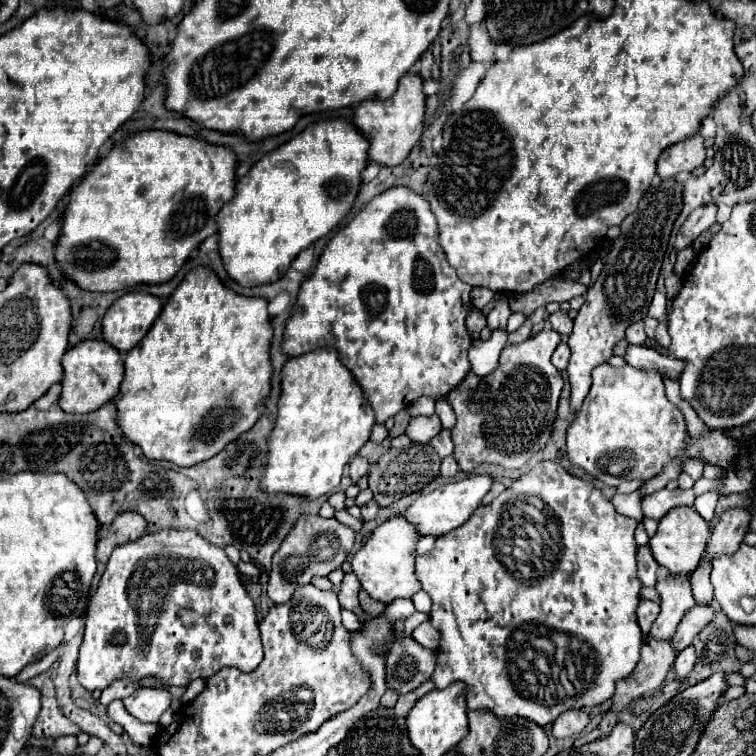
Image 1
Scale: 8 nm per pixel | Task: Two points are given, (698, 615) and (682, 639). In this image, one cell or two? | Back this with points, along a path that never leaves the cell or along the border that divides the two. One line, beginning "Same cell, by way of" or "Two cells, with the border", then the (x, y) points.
Same cell, by way of (687, 627)

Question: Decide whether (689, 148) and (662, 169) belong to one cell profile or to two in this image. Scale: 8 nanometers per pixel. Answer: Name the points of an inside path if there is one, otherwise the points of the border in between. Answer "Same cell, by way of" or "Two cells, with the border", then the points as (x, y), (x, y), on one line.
Same cell, by way of (690, 164), (668, 169)

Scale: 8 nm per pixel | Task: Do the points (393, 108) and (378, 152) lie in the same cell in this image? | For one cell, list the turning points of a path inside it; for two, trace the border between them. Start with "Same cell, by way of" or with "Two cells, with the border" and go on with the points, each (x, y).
Same cell, by way of (393, 121), (379, 142)

